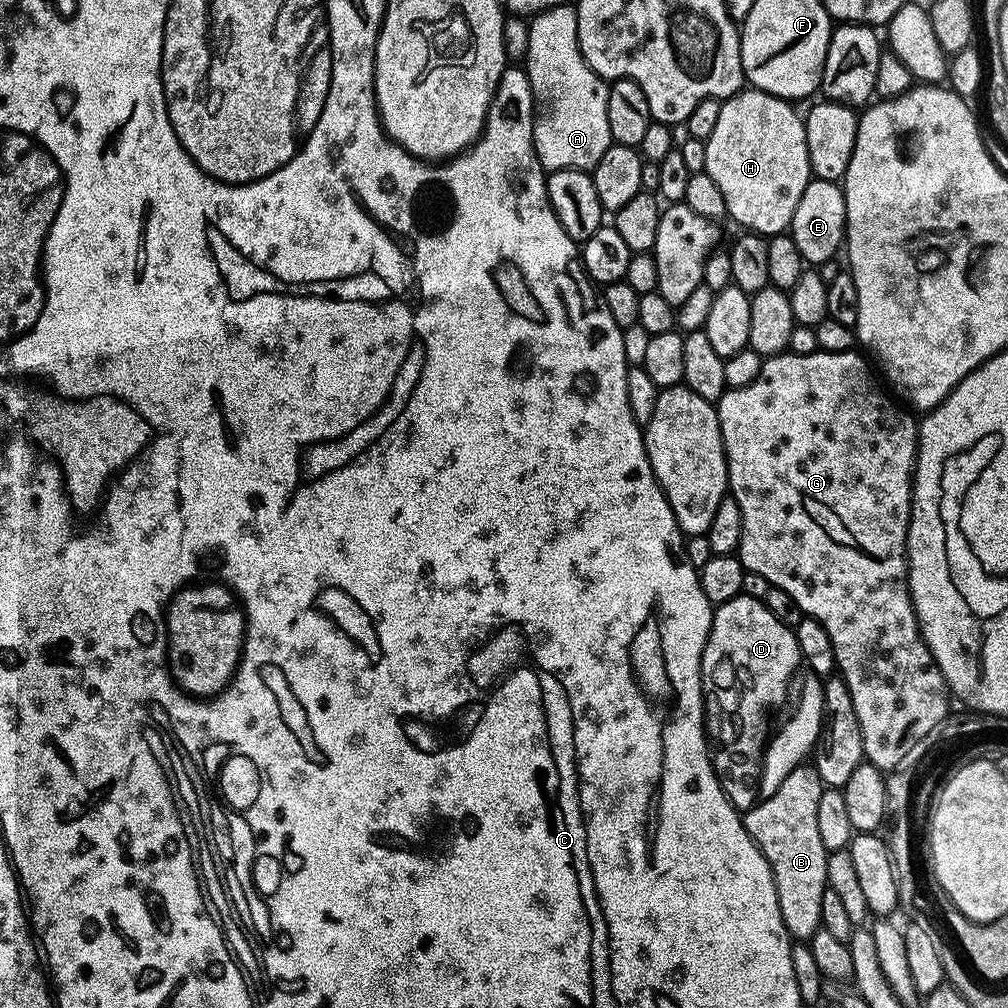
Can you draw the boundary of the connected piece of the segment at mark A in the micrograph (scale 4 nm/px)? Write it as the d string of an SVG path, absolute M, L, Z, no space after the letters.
M571 6L549 8L537 15L528 32L528 64L526 71L532 91L537 97L549 100L548 113L536 125L536 156L545 173L561 172L562 170L578 170L589 174L595 173L602 158L614 145L614 137L610 130L608 117L609 85L586 62L580 49L578 38L577 9Z

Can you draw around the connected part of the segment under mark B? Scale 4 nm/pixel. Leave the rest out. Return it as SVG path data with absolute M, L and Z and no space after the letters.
M814 766L800 767L786 779L782 788L769 800L761 799L759 805L749 816L743 817L746 830L753 842L760 847L766 862L770 862L770 870L774 874L774 882L778 886L778 902L782 906L782 918L788 927L793 941L811 941L824 923L823 910L826 897L829 895L828 858L830 853L823 846L821 831L818 830L818 806L826 789L825 777L818 774Z

